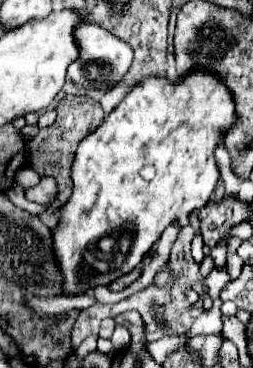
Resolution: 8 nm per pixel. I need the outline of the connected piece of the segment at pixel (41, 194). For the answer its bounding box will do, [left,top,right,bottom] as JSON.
[25,176,57,204]

